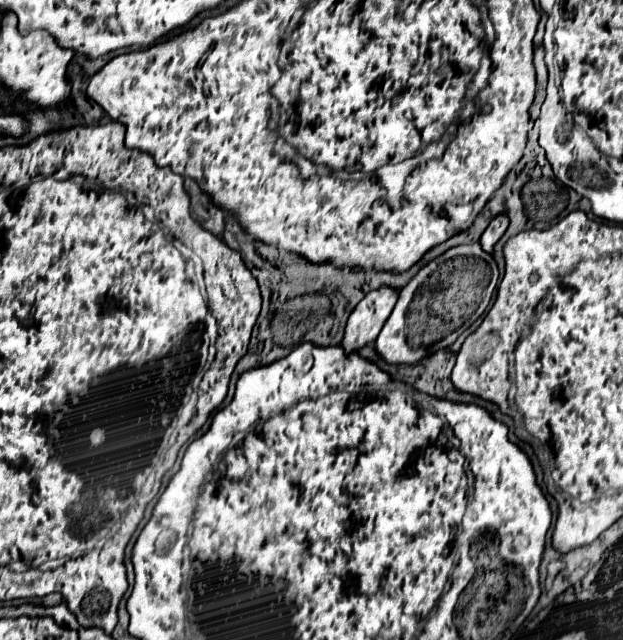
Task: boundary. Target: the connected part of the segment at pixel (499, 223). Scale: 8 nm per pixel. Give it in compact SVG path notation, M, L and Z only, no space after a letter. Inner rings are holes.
M500 213L500 215L492 217L490 225L486 227L486 231L484 231L482 239L480 239L482 249L484 249L484 251L488 251L488 253L492 253L494 243L496 243L496 241L498 241L498 239L504 235L506 227L508 227L508 217L506 217L506 213Z

